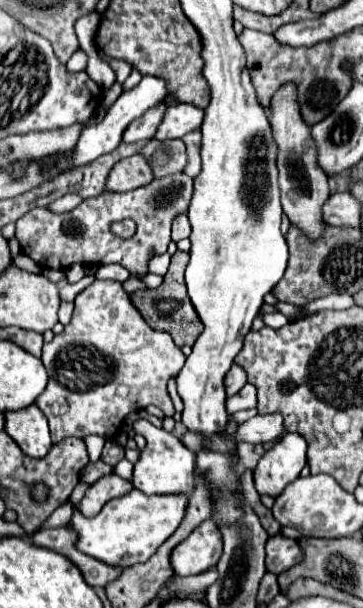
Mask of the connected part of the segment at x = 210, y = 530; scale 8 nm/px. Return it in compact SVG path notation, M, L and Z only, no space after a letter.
M205 520L171 552L171 566L177 576L193 576L217 566L221 554L221 532L213 520Z

